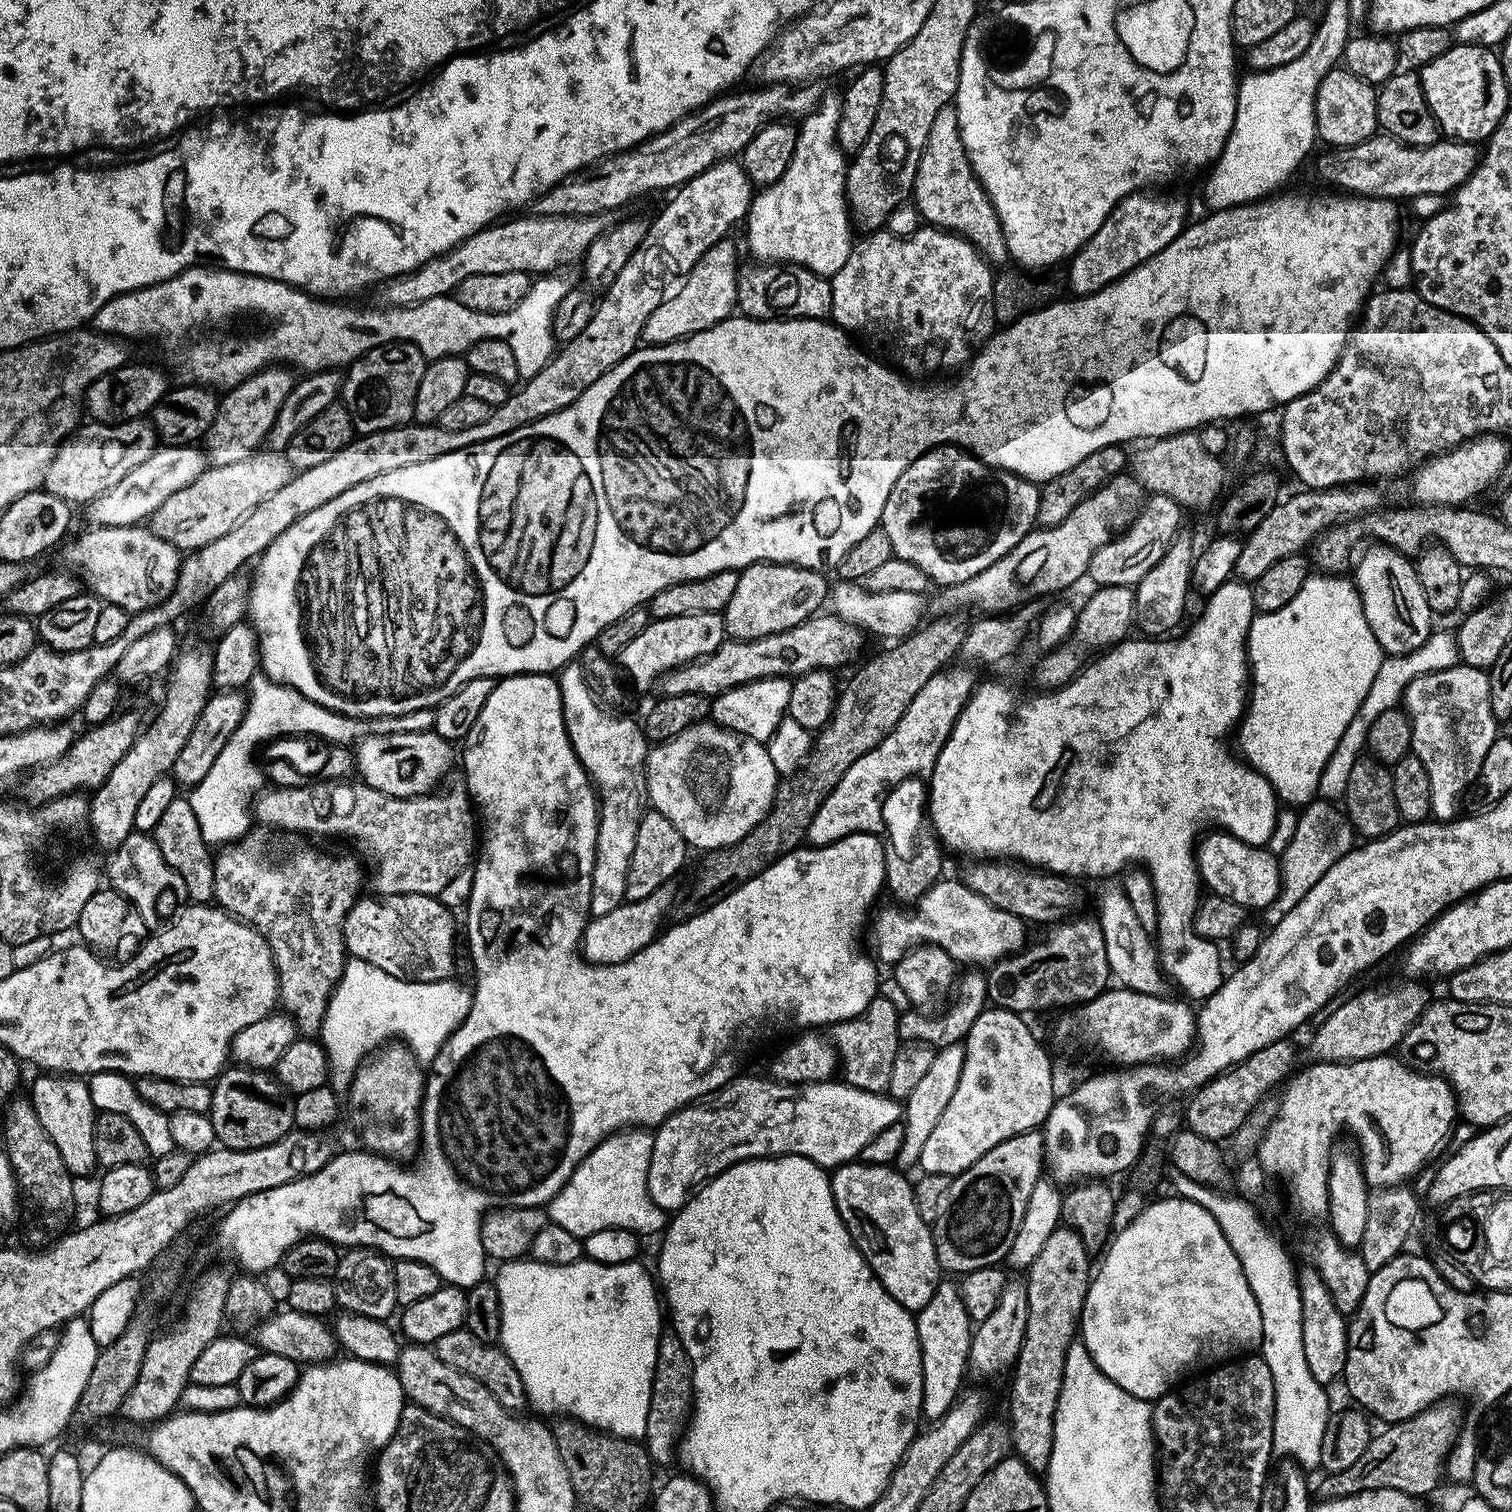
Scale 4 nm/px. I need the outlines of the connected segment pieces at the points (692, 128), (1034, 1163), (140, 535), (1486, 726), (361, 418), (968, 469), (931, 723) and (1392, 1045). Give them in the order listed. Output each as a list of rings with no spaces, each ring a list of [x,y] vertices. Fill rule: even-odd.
[[[816,82],[793,88],[787,84],[771,84],[761,87],[762,90],[721,94],[665,132],[644,140],[637,148],[607,156],[599,164],[548,189],[535,201],[535,211],[542,216],[598,216],[609,214],[647,192],[679,189],[681,184],[687,184],[718,161],[739,157],[762,126],[784,117],[807,116],[824,95],[820,86]]]
[[[1033,1130],[998,1142],[994,1150],[986,1150],[974,1166],[953,1179],[950,1210],[932,1228],[936,1257],[945,1273],[973,1272],[1006,1260],[1014,1238],[1018,1237],[1035,1183],[1045,1168],[1044,1133]]]
[[[131,524],[105,528],[92,526],[87,530],[89,532],[82,533],[77,540],[69,539],[63,548],[64,560],[68,563],[65,565],[79,575],[91,595],[135,614],[158,606],[172,593],[182,556],[170,542],[162,542],[151,527]]]
[[[1463,662],[1456,663],[1452,668],[1426,673],[1424,676],[1416,677],[1405,688],[1402,699],[1402,707],[1407,712],[1412,723],[1412,751],[1426,766],[1426,774],[1430,774],[1430,802],[1432,803],[1432,816],[1437,821],[1447,822],[1455,820],[1458,816],[1456,803],[1460,795],[1468,787],[1477,783],[1482,762],[1494,746],[1498,735],[1498,721],[1494,710],[1490,710],[1490,678],[1487,671],[1482,668],[1471,668]]]
[[[406,342],[378,346],[347,365],[342,376],[340,396],[346,410],[350,410],[357,433],[381,432],[409,423],[414,416],[414,398],[425,367],[422,350]]]
[[[942,444],[923,452],[917,460],[910,462],[910,466],[906,466],[906,470],[902,470],[902,478],[898,478],[894,482],[894,490],[890,490],[890,498],[886,498],[886,506],[882,510],[879,527],[884,528],[887,536],[890,537],[893,556],[902,558],[902,562],[914,562],[914,566],[918,566],[918,570],[922,570],[922,574],[926,574],[933,585],[961,584],[974,578],[974,574],[982,574],[982,570],[986,570],[986,566],[998,562],[998,558],[1002,558],[1010,550],[1014,550],[1014,546],[1018,546],[1018,542],[1022,542],[1024,535],[1037,527],[1036,515],[1039,510],[1040,491],[1041,485],[1035,480],[1027,480],[1001,468],[993,471],[971,452],[959,446]]]
[[[956,667],[934,674],[934,678],[930,678],[930,682],[926,682],[926,686],[918,690],[914,702],[910,702],[910,707],[906,714],[902,714],[898,726],[894,726],[894,730],[890,730],[890,734],[886,734],[886,738],[882,738],[882,742],[878,742],[874,750],[862,754],[862,758],[858,758],[858,762],[854,762],[854,766],[850,766],[846,774],[842,774],[842,782],[834,786],[826,802],[822,802],[818,814],[814,814],[814,822],[810,822],[807,839],[809,845],[833,844],[855,832],[884,832],[884,799],[903,780],[931,773],[946,738],[950,738],[950,730],[958,714],[977,687],[978,679],[976,680],[972,673],[975,671],[971,667]]]
[[[1408,983],[1412,984],[1396,984],[1393,988],[1372,988],[1369,992],[1360,992],[1357,996],[1350,997],[1345,1004],[1337,1003],[1323,1017],[1325,1020],[1321,1022],[1320,1029],[1312,1036],[1312,1052],[1316,1055],[1315,1059],[1329,1064],[1342,1064],[1349,1060],[1386,1056],[1399,1049],[1400,1040],[1430,1003],[1430,995],[1428,996],[1427,990],[1420,985],[1423,983]]]

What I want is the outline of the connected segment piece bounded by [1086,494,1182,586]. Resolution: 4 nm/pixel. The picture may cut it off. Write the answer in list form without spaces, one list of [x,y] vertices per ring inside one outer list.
[[[1155,494],[1147,497],[1148,505],[1137,514],[1119,534],[1112,537],[1102,550],[1098,550],[1090,558],[1087,579],[1093,580],[1096,586],[1134,586],[1166,554],[1177,532],[1181,531],[1180,515],[1182,509],[1174,498],[1166,498]]]

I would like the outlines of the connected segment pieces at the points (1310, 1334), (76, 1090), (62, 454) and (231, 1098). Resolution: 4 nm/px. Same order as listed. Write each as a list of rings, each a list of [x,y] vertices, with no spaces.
[[[1315,1267],[1300,1268],[1298,1272],[1300,1297],[1302,1298],[1302,1350],[1306,1350],[1306,1366],[1314,1374],[1314,1382],[1325,1386],[1339,1381],[1344,1374],[1348,1353],[1348,1324],[1346,1317],[1334,1306],[1330,1290],[1326,1290],[1320,1273]]]
[[[40,1074],[32,1084],[30,1099],[46,1134],[50,1134],[54,1146],[58,1146],[62,1162],[66,1162],[66,1170],[70,1170],[76,1178],[97,1171],[94,1126],[98,1113],[94,1102],[90,1102],[87,1079],[71,1074]]]
[[[144,418],[121,424],[86,424],[77,427],[56,449],[54,458],[44,471],[43,491],[62,498],[70,506],[86,506],[94,498],[106,494],[110,486],[118,486],[134,466],[142,466],[142,462],[146,462],[158,447],[156,430]]]
[[[228,1066],[212,1084],[212,1125],[217,1141],[225,1148],[254,1150],[278,1142],[293,1131],[293,1097],[276,1081],[275,1075],[258,1068]]]

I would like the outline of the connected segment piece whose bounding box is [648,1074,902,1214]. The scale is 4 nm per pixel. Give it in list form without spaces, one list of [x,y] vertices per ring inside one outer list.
[[[737,1075],[732,1083],[726,1085],[725,1088],[721,1088],[719,1092],[701,1099],[689,1107],[679,1108],[673,1116],[667,1116],[655,1129],[654,1150],[650,1154],[650,1170],[648,1171],[648,1193],[656,1207],[661,1208],[664,1213],[675,1214],[679,1212],[683,1208],[684,1203],[692,1199],[697,1189],[707,1184],[708,1181],[714,1179],[718,1174],[722,1174],[727,1168],[740,1164],[743,1160],[759,1160],[761,1158],[775,1158],[778,1156],[801,1156],[825,1170],[835,1170],[842,1164],[853,1163],[866,1146],[866,1142],[870,1142],[870,1138],[874,1138],[874,1134],[882,1134],[882,1130],[886,1130],[886,1126],[894,1126],[901,1123],[902,1120],[901,1101],[893,1100],[887,1094],[858,1090],[854,1086],[837,1082],[835,1079],[825,1080],[823,1084],[781,1084],[775,1078],[763,1080],[760,1076],[744,1075]]]

